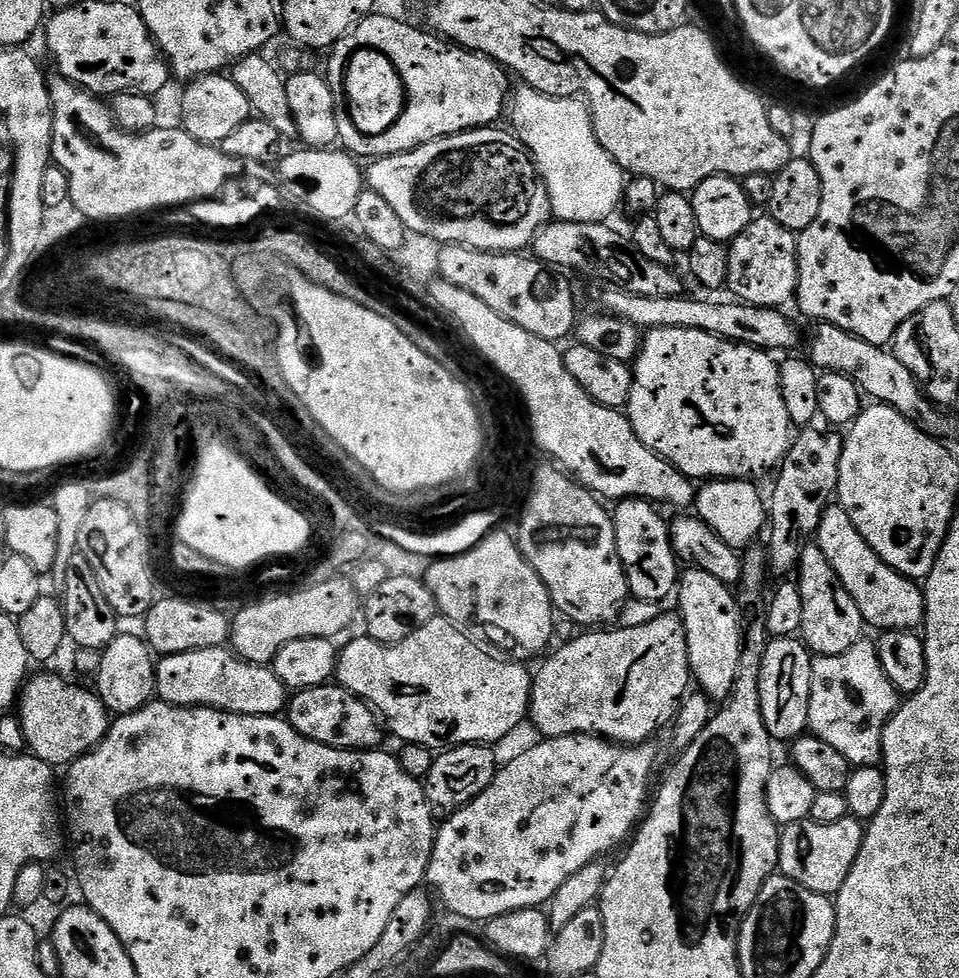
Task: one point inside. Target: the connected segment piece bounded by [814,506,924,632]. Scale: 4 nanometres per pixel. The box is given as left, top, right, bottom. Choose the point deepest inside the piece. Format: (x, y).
(888, 601)

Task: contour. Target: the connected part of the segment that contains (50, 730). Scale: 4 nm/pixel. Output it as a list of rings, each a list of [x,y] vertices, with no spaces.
[[[35,676],[25,683],[18,701],[18,719],[26,734],[27,751],[47,764],[67,766],[104,741],[110,713],[95,691],[67,684],[60,676]]]

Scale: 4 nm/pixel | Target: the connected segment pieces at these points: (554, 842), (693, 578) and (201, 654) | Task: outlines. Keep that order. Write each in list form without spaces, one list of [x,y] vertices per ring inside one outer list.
[[[595,734],[553,736],[539,742],[518,753],[505,768],[503,765],[478,798],[451,813],[445,819],[448,821],[437,827],[426,884],[464,920],[487,922],[523,908],[547,905],[566,878],[578,874],[582,866],[599,861],[603,852],[623,845],[645,815],[648,783],[656,764],[651,743],[625,746]]]
[[[685,567],[680,573],[678,581],[678,597],[680,608],[678,615],[684,622],[686,630],[686,646],[688,647],[688,664],[692,668],[693,681],[698,685],[699,691],[713,702],[723,702],[734,690],[734,678],[738,678],[738,658],[740,648],[744,645],[742,631],[742,613],[738,603],[738,596],[729,585],[723,584],[714,574],[706,574],[706,570]]]
[[[225,646],[159,657],[156,696],[163,703],[179,708],[217,708],[251,716],[280,716],[285,711],[290,692],[271,667],[242,660],[231,647]]]

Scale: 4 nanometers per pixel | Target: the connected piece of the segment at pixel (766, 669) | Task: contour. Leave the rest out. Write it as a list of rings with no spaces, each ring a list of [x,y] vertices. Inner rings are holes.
[[[776,638],[762,658],[760,693],[762,694],[762,718],[773,741],[791,742],[809,731],[810,690],[812,689],[812,662],[814,656],[807,644],[796,638]]]

